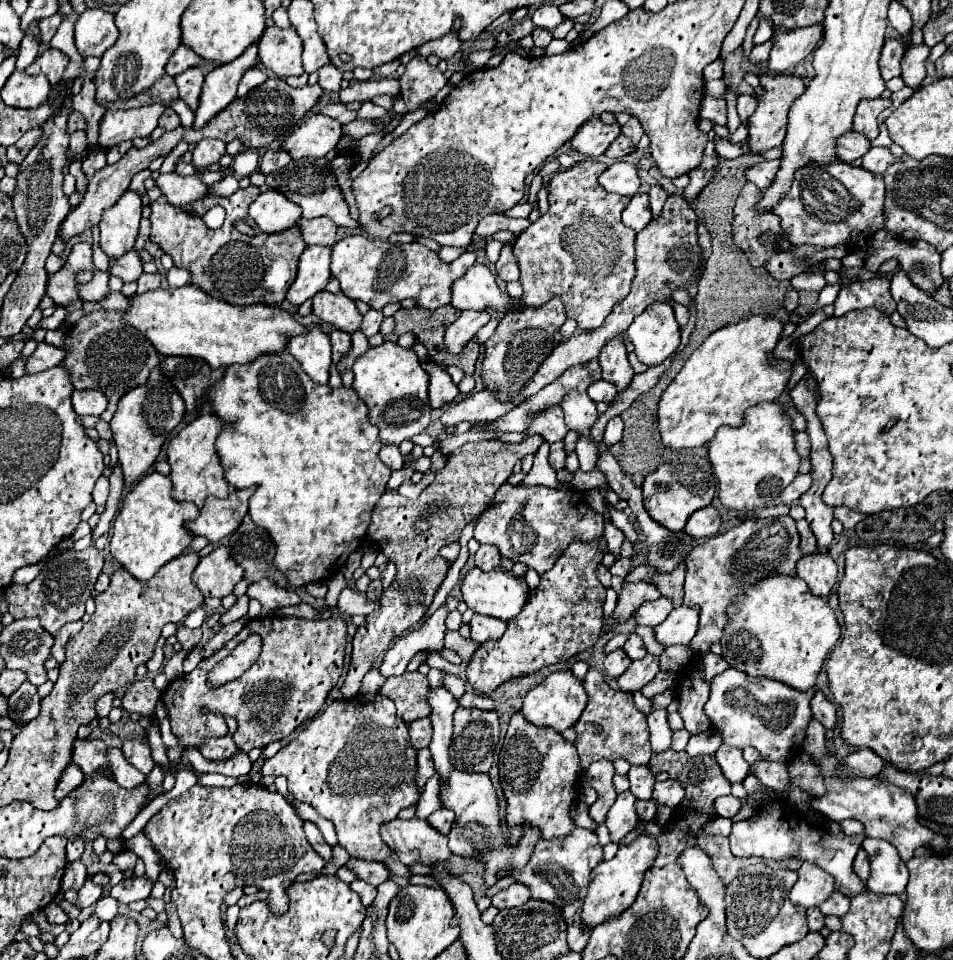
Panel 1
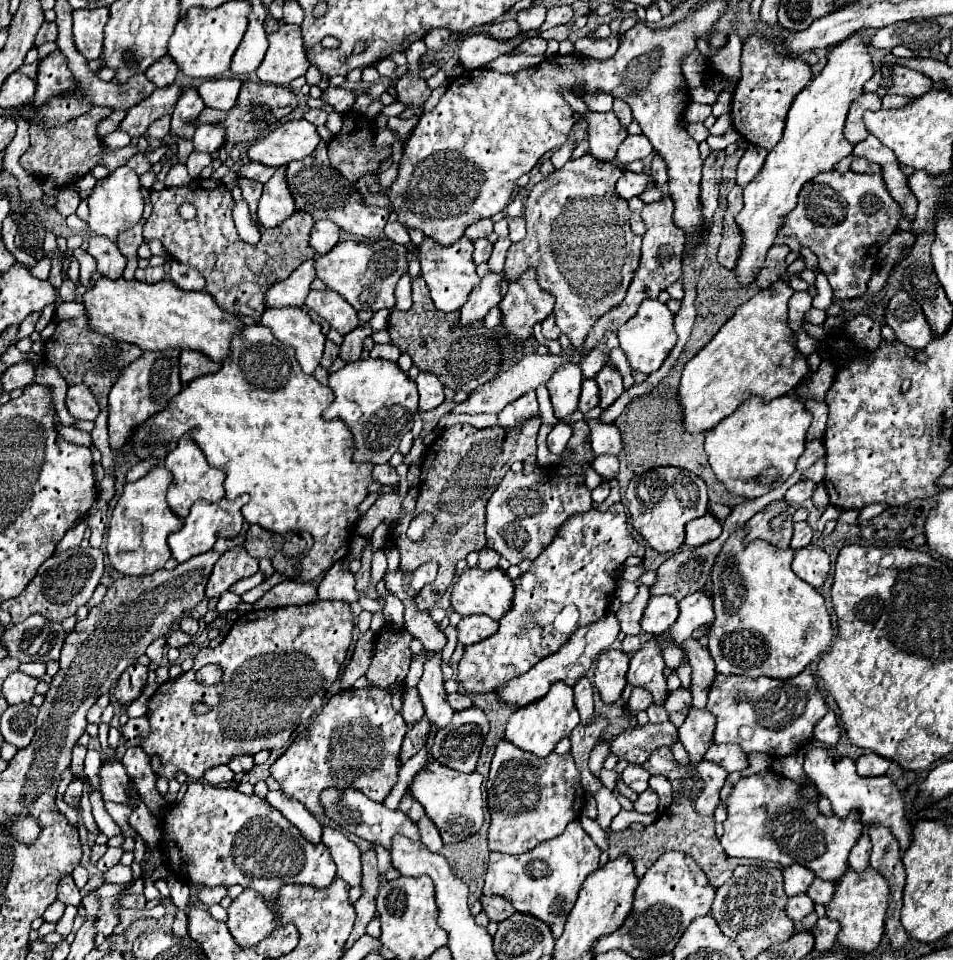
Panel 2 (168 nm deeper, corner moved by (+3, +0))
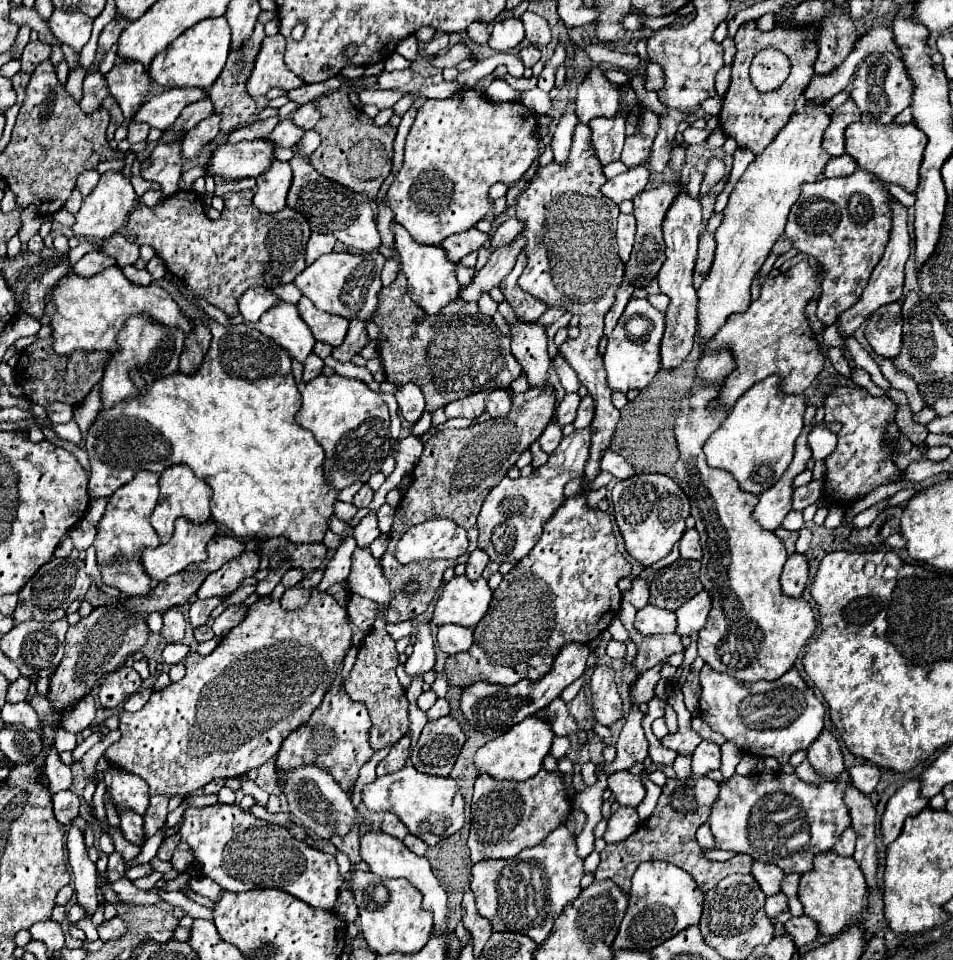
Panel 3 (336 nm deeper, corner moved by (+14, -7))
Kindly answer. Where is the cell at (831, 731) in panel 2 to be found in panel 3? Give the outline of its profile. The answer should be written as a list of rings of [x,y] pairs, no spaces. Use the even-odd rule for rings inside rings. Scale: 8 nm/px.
[[[824,729],[808,749],[808,761],[818,775],[826,777],[828,781],[840,781],[840,773],[844,771],[844,761],[840,747],[828,729]]]

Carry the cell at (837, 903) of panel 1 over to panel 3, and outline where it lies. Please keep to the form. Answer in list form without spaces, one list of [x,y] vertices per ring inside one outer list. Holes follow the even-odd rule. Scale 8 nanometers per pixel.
[[[790,873],[790,875],[784,877],[784,881],[782,881],[782,893],[784,893],[786,897],[796,897],[798,879],[800,879],[800,875],[796,875],[796,873]]]

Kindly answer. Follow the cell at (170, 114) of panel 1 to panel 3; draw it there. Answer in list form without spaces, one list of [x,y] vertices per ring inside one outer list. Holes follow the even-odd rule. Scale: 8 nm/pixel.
[[[130,121],[130,123],[128,123],[128,135],[126,135],[126,141],[130,141],[130,143],[146,141],[148,131],[150,131],[150,125],[140,123],[140,121]]]

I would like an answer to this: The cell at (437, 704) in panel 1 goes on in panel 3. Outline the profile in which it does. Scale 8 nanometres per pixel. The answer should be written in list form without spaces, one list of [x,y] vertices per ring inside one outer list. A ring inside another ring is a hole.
[[[418,623],[416,625],[416,643],[414,651],[404,663],[406,673],[410,677],[424,675],[434,667],[434,637],[430,631],[430,623]]]

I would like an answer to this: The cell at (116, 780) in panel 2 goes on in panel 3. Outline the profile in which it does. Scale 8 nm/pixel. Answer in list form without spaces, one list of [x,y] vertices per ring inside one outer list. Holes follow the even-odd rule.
[[[124,811],[120,815],[120,829],[130,843],[134,843],[138,847],[144,845],[146,833],[144,833],[144,825],[142,825],[142,815],[138,815],[134,811]]]

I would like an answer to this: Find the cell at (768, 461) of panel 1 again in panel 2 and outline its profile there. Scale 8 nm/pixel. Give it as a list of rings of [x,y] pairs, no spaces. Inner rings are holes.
[[[781,396],[767,404],[759,398],[749,398],[733,418],[725,418],[719,426],[705,432],[709,466],[731,496],[755,500],[779,488],[795,472],[795,462],[805,450],[805,432],[809,424],[811,414],[795,396]]]

